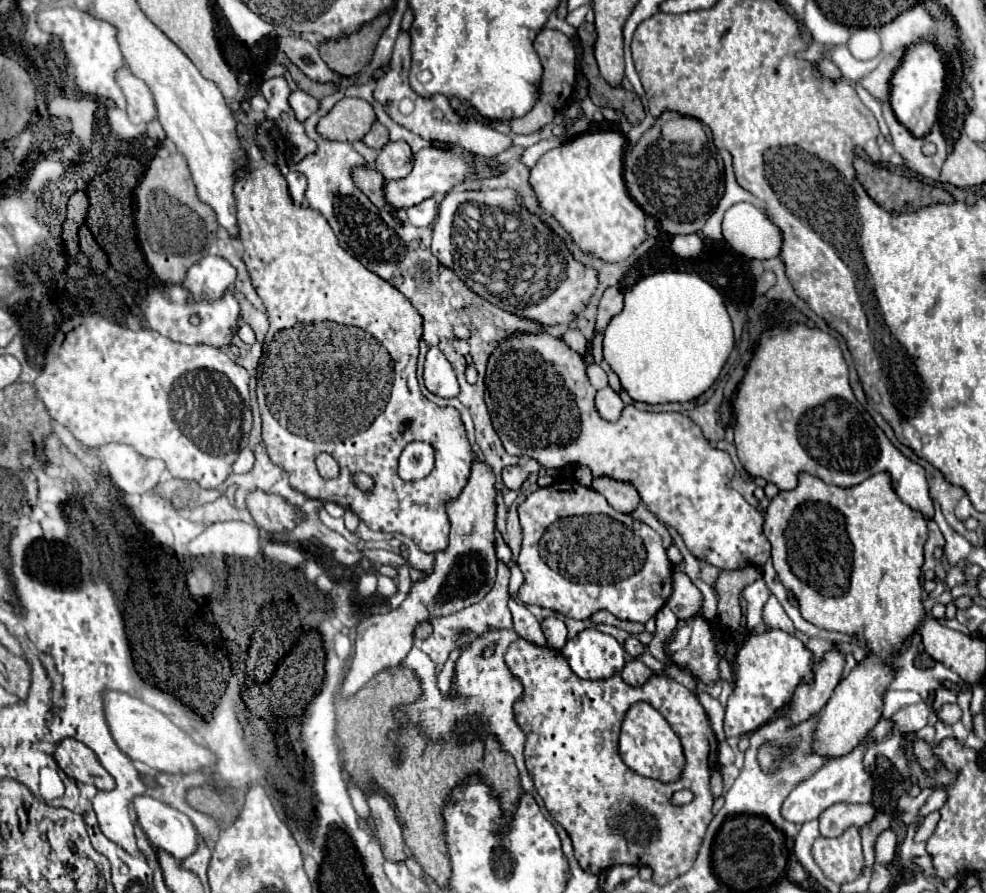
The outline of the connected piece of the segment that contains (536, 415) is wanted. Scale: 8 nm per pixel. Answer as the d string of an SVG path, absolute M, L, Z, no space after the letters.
M514 332L510 334L508 338L504 338L504 342L500 342L500 346L496 346L496 350L490 354L488 358L488 368L486 368L486 404L488 404L488 410L490 410L490 418L492 418L492 424L494 424L494 430L498 432L504 448L508 454L514 454L514 456L530 456L530 458L536 458L544 468L552 468L552 470L558 470L558 468L564 468L568 464L582 464L582 466L588 466L592 468L592 474L594 478L598 476L610 476L610 478L616 478L616 480L624 480L624 482L632 482L634 488L638 490L642 502L646 504L646 508L666 526L674 526L682 538L684 538L684 544L690 548L690 552L706 562L706 564L712 564L712 566L718 566L722 570L740 570L744 566L758 566L762 568L764 562L768 560L770 556L770 542L766 540L764 532L762 532L762 514L752 508L738 492L732 494L732 488L730 488L730 480L736 472L728 452L720 450L720 448L714 448L702 434L702 428L692 422L690 418L686 418L684 414L680 412L660 412L660 414L654 414L654 412L642 412L642 410L636 410L634 406L626 406L620 420L618 422L606 422L598 416L596 408L594 408L594 394L596 390L592 388L588 376L586 376L586 366L582 362L582 356L578 352L574 352L564 340L558 340L546 332Z

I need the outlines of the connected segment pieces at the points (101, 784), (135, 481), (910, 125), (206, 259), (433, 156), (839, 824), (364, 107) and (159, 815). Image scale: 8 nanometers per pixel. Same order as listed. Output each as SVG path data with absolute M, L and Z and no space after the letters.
M66 738L56 744L54 760L66 772L66 776L76 782L94 784L98 790L114 788L114 778L102 768L96 754L78 740Z
M106 444L94 448L92 454L108 466L112 482L128 494L150 492L160 482L160 476L166 470L164 462L144 458L126 444Z
M918 42L912 44L904 58L900 68L894 72L892 80L890 80L890 104L892 110L896 114L896 118L914 134L914 136L924 136L932 124L936 122L936 114L938 114L938 102L942 96L942 88L944 88L944 62L942 62L942 52L932 46L930 42Z
M202 256L186 274L182 286L190 292L192 300L220 298L226 288L232 288L236 280L236 268L222 256Z
M428 146L428 148L422 148L420 152L414 154L414 166L412 166L412 172L406 176L406 178L400 178L400 180L386 180L384 182L384 198L386 198L386 206L392 206L396 210L402 210L402 208L410 208L430 196L436 196L436 194L446 194L450 192L452 186L464 182L470 174L472 174L472 160L466 158L466 160L460 160L460 156L454 152L454 150L440 150L440 148L434 148L434 146Z
M834 804L826 808L818 818L820 834L826 838L836 838L852 826L862 828L864 824L872 822L874 814L876 810L872 804Z
M342 98L334 108L320 118L316 130L322 138L332 138L338 142L362 140L372 122L376 120L372 106L362 98Z
M146 794L136 796L132 804L138 824L154 848L170 852L176 860L184 860L196 850L196 828L186 814Z

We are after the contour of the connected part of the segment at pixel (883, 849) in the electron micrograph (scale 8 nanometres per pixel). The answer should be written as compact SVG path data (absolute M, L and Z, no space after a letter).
M887 829L876 840L876 862L882 866L890 866L894 858L896 858L896 834Z

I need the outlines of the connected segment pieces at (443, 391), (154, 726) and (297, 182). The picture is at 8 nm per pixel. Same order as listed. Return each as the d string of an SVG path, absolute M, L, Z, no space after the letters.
M436 346L430 348L426 354L424 384L432 394L436 394L440 398L456 398L460 392L458 380L456 380L456 374L454 374L450 362L442 354L442 350Z
M104 690L104 714L114 742L130 760L144 762L160 772L196 772L214 764L214 754L210 750L196 744L162 712L144 704L140 698L118 690Z
M288 172L286 182L288 182L288 190L290 190L290 196L292 196L294 204L302 204L304 202L304 192L306 192L306 178L304 178L304 174Z

